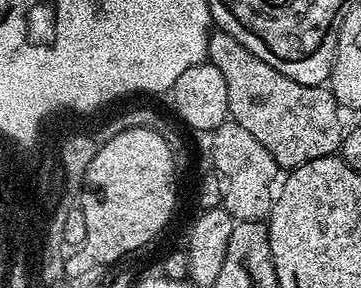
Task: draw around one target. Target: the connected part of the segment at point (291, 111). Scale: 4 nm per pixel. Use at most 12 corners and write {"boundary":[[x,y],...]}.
{"boundary":[[228,32],[207,60],[230,119],[283,169],[340,151],[330,87],[293,82]]}

